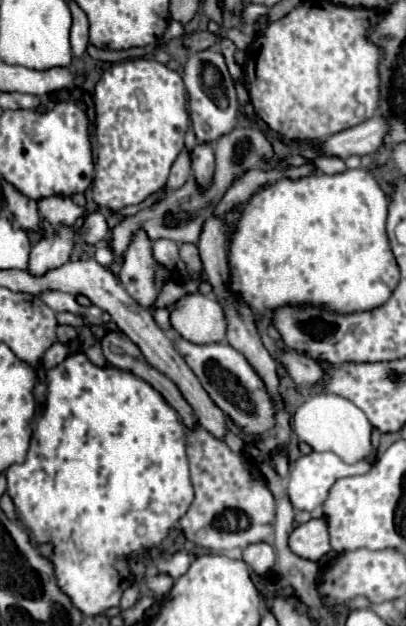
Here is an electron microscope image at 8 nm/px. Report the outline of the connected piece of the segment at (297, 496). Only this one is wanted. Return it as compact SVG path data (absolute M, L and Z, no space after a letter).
M311 452L307 456L301 456L291 472L289 472L289 484L287 484L287 494L291 498L291 504L299 510L307 510L307 512L313 512L317 510L325 500L327 500L327 494L331 490L331 486L339 480L339 478L345 478L345 476L357 476L357 474L367 474L369 470L373 468L373 460L371 458L361 458L359 462L355 464L345 464L341 462L333 452Z

